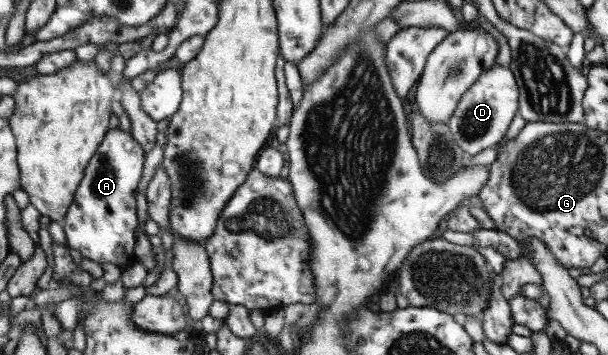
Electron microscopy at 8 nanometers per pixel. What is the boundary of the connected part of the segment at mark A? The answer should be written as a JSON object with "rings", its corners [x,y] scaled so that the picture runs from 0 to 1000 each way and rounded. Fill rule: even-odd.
{"rings":[[[197,355],[179,366],[173,383],[171,403],[164,408],[163,425],[153,439],[145,465],[140,499],[125,538],[125,555],[113,586],[112,606],[104,625],[112,699],[127,704],[133,718],[164,746],[189,744],[199,755],[212,758],[222,744],[222,696],[225,696],[225,527],[235,493],[235,465],[242,448],[237,411],[225,397],[224,386],[211,366]]]}

